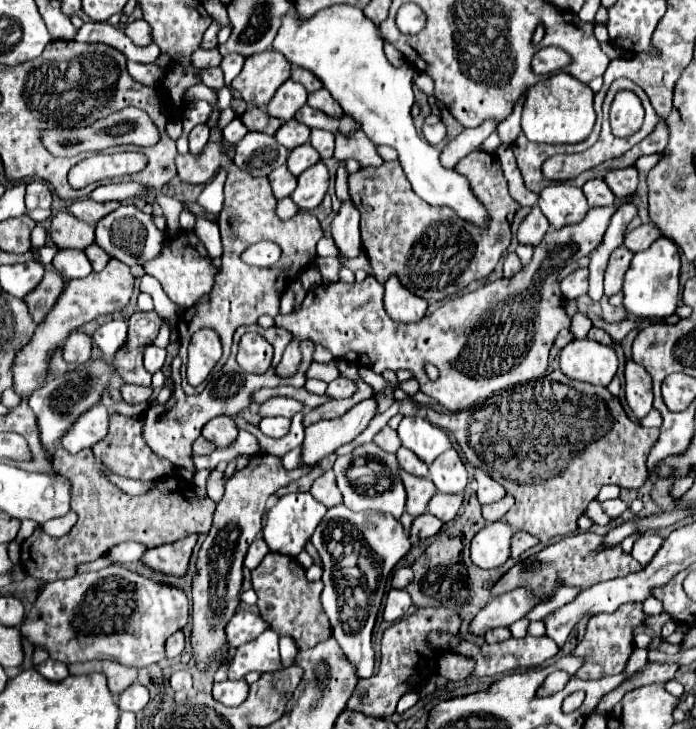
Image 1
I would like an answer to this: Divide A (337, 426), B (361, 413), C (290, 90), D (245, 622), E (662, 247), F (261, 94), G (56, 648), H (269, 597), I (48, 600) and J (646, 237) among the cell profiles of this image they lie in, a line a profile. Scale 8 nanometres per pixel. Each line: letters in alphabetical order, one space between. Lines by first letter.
A B
C
D
E
F
G I
H
J

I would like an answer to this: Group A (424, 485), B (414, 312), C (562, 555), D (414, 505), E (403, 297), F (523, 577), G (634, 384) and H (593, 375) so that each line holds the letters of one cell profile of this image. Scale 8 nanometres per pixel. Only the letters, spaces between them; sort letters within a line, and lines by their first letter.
A D
B E
C F
G
H

